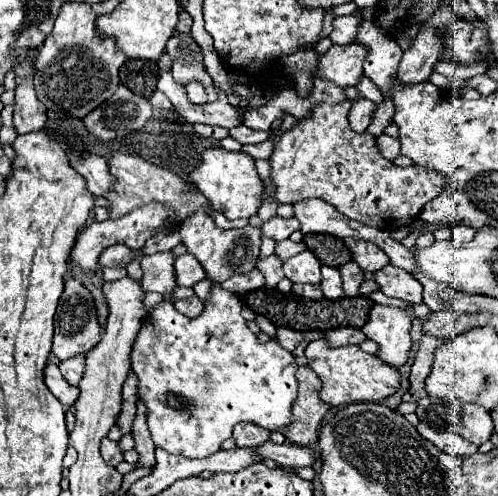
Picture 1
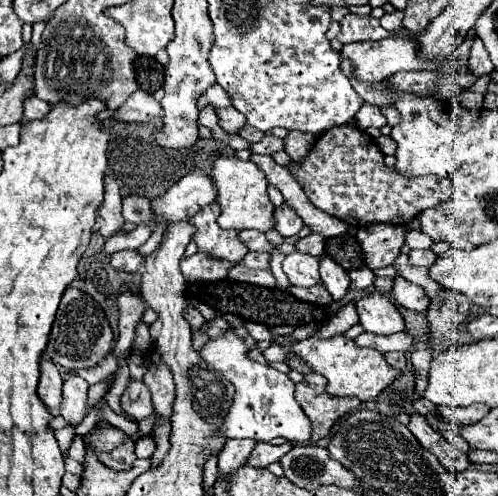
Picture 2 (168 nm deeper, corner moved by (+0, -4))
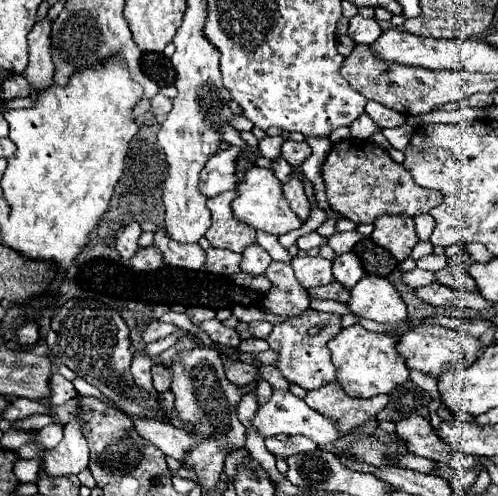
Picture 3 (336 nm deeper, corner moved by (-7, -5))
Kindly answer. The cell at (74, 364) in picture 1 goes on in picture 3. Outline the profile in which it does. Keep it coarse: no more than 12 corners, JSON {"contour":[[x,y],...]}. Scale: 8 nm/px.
{"contour":[[76,421],[58,447],[27,443],[20,459],[42,459],[50,477],[78,475],[88,465],[88,445]]}

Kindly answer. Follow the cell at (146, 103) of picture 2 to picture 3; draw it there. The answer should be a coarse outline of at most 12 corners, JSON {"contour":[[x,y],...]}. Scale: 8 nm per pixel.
{"contour":[[160,95],[152,99],[152,115],[164,117],[172,109],[172,99]]}

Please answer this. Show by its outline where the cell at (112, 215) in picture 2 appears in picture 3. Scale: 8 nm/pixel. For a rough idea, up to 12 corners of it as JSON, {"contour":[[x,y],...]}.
{"contour":[[128,223],[116,237],[122,261],[136,255],[140,223]]}

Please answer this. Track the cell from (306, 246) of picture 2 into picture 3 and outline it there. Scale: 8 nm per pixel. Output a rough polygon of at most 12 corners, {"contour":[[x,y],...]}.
{"contour":[[358,231],[334,233],[328,245],[336,255],[350,251],[366,239]]}

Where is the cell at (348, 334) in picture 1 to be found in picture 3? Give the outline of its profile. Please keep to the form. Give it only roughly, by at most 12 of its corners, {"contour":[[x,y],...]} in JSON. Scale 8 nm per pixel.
{"contour":[[420,325],[398,339],[410,371],[440,377],[468,367],[482,341],[462,329]]}

